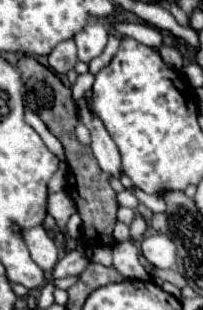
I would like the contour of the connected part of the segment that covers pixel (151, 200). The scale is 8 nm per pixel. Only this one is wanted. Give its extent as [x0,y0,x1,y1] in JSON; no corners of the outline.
[135,188,165,214]

